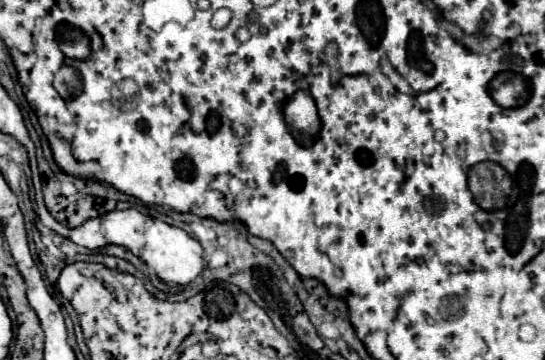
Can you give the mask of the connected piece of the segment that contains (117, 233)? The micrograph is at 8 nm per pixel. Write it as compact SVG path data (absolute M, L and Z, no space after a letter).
M36 189L36 203L38 203L38 217L40 221L50 227L52 231L56 231L62 237L74 237L76 245L84 245L88 249L98 249L100 245L106 243L116 243L122 245L126 249L130 249L134 255L138 255L142 261L146 261L146 265L150 265L156 275L166 281L166 283L178 283L178 285L188 285L204 267L204 259L202 259L202 245L190 237L184 229L168 225L160 219L152 219L148 215L142 215L136 209L124 209L124 211L112 211L106 213L104 217L96 217L96 219L88 219L86 223L82 223L80 227L68 229L66 225L58 223L50 211L44 205L42 199L42 191Z

